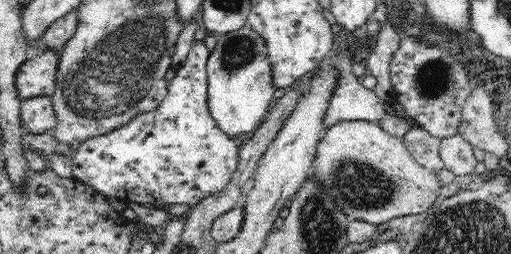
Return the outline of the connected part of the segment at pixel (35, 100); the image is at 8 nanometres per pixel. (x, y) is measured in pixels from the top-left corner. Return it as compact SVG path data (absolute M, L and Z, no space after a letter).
M31 97L22 101L21 120L23 128L34 135L53 131L57 124L52 97Z

